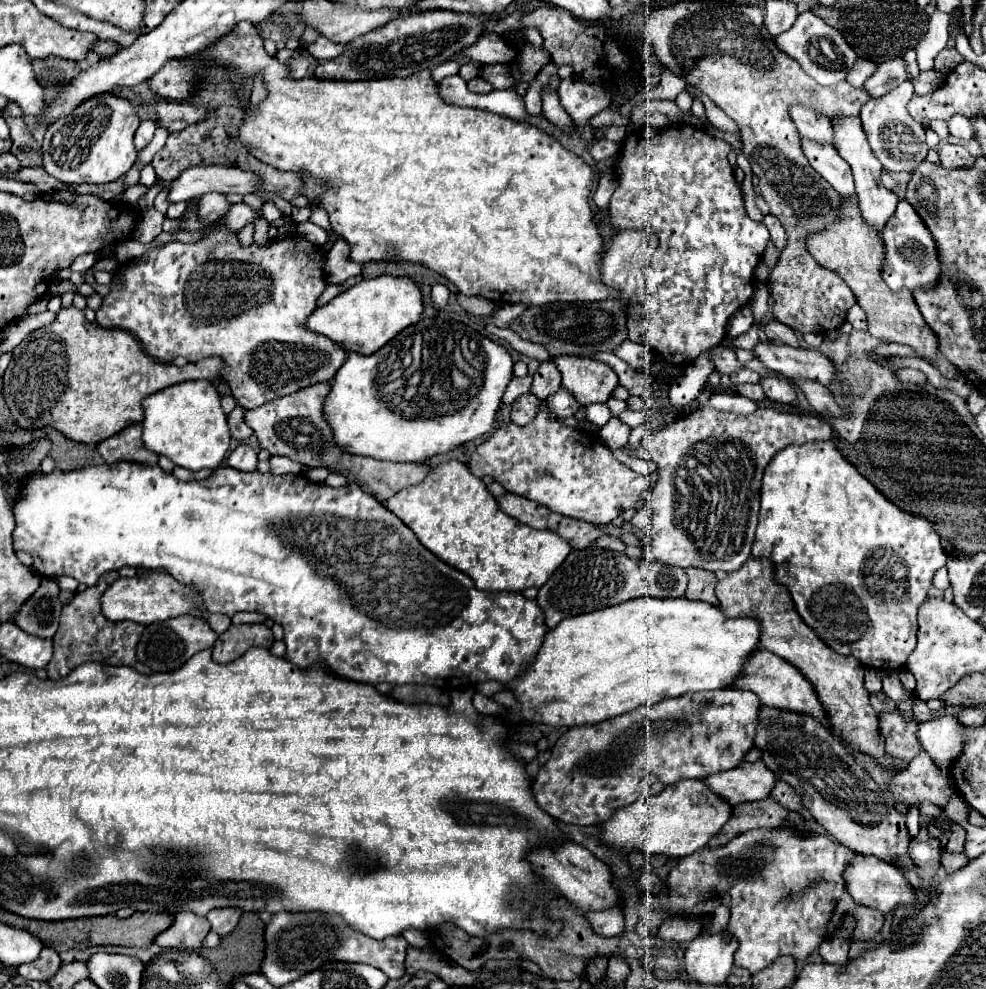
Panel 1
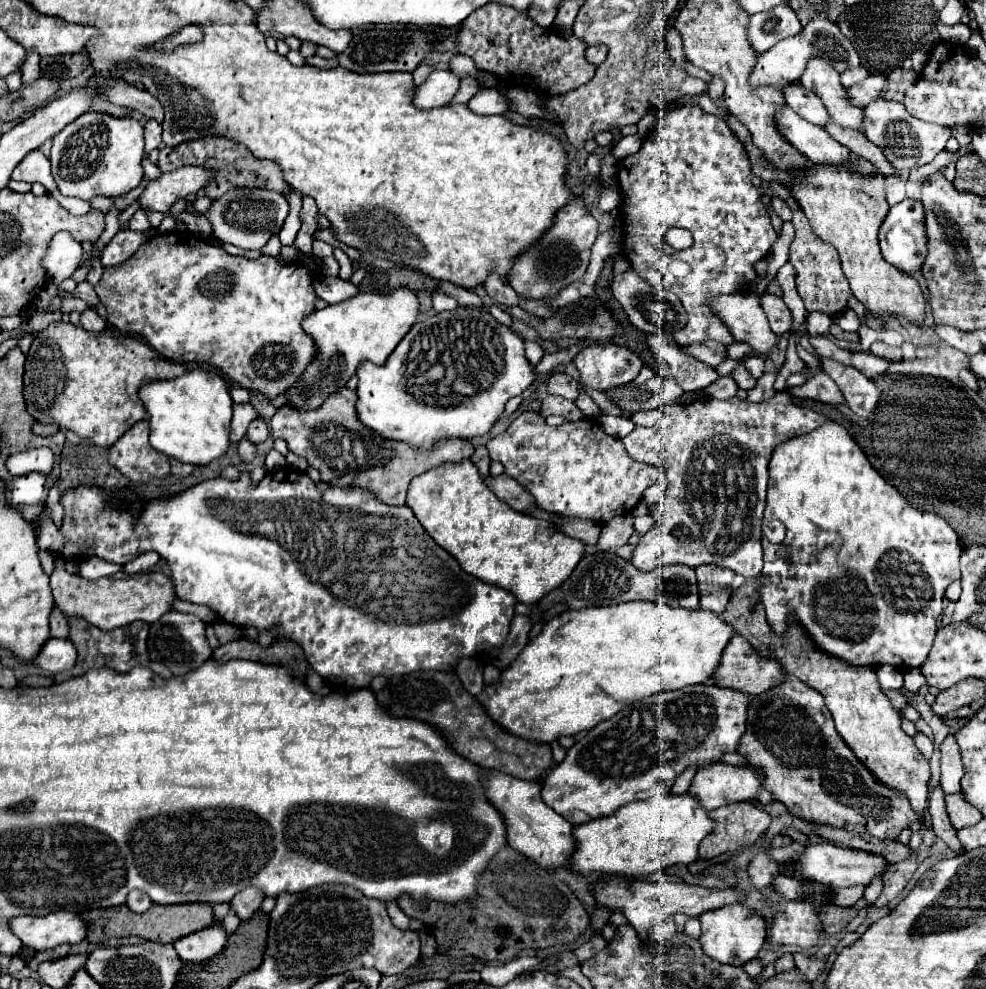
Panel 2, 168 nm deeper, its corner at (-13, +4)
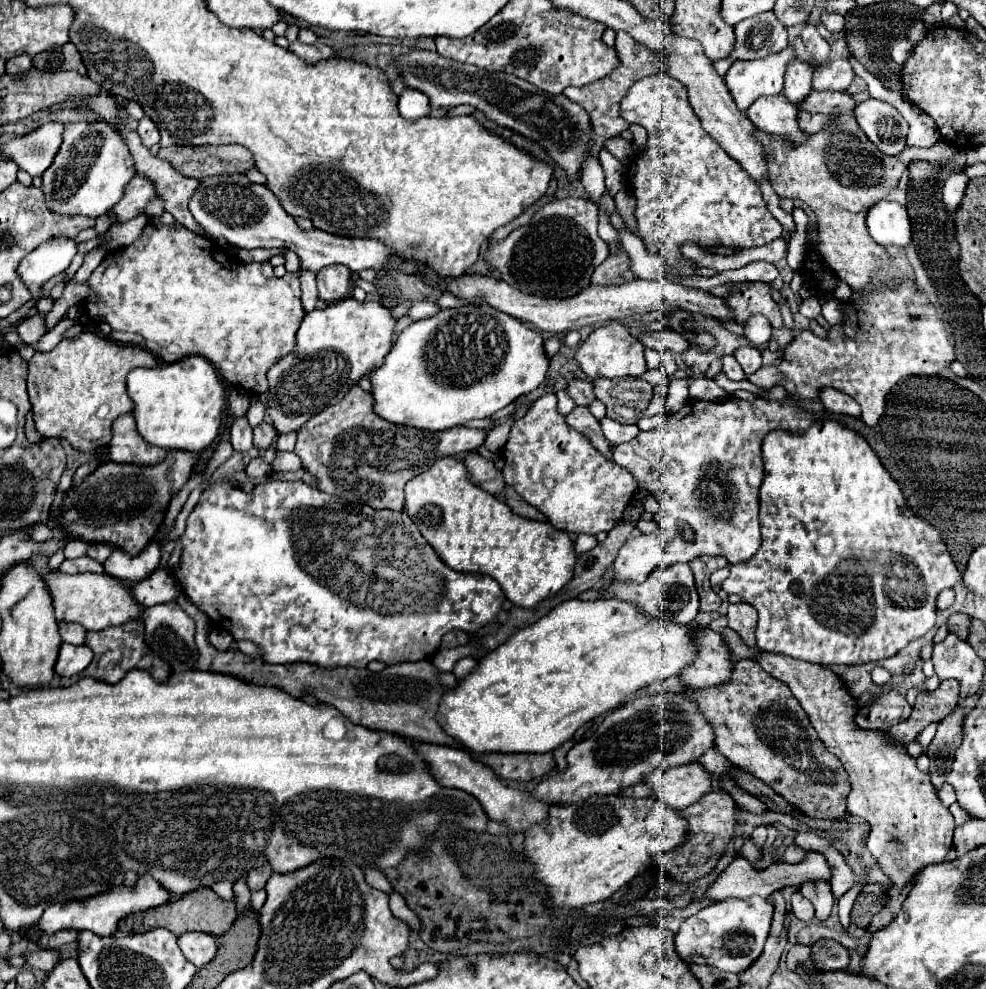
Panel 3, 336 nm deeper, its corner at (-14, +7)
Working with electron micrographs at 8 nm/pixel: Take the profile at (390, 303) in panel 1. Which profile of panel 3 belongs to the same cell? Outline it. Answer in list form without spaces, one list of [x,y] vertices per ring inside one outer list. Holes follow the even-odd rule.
[[[350,296],[330,302],[324,310],[308,312],[296,334],[296,350],[268,372],[268,416],[278,434],[298,430],[312,416],[340,402],[372,368],[378,368],[392,350],[394,326],[396,318],[390,308],[378,302],[358,302]]]

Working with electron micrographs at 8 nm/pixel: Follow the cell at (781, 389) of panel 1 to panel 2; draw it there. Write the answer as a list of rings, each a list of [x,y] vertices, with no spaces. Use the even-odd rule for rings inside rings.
[[[797,345],[797,353],[804,361],[806,367],[811,371],[811,379],[799,387],[789,389],[789,393],[793,397],[799,399],[813,399],[813,401],[821,401],[821,403],[831,403],[831,405],[843,405],[845,397],[839,391],[839,387],[833,383],[833,379],[829,379],[819,365],[818,359],[811,353],[805,351]]]

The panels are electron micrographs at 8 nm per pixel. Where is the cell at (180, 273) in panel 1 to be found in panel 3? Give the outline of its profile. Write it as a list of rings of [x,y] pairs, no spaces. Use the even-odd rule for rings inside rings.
[[[148,224],[136,242],[106,254],[88,284],[90,294],[82,306],[86,306],[94,322],[100,320],[112,326],[112,340],[146,348],[164,362],[202,356],[228,382],[254,394],[268,392],[266,372],[294,350],[296,332],[306,314],[300,300],[300,272],[286,272],[286,276],[278,278],[270,262],[226,268],[212,256],[212,248],[204,246],[200,236],[188,228]]]

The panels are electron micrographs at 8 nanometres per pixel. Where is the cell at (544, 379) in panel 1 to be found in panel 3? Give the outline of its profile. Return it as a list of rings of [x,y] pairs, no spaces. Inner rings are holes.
[[[570,380],[568,388],[566,388],[568,396],[578,404],[578,406],[590,406],[590,402],[596,398],[594,396],[594,390],[592,390],[592,384],[586,382],[586,380]]]

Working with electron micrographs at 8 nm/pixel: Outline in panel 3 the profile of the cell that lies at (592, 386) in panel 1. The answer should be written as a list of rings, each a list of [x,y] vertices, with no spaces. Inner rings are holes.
[[[610,324],[604,328],[594,330],[578,348],[576,360],[580,368],[590,376],[592,380],[598,378],[620,378],[620,376],[640,376],[646,372],[646,360],[644,360],[644,346],[640,340],[630,336],[630,332],[620,324]]]

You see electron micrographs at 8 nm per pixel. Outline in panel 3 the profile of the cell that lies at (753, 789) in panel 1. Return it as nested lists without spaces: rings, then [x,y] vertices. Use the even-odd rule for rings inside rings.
[[[698,762],[656,770],[648,784],[654,788],[656,798],[662,804],[676,810],[684,810],[690,804],[696,804],[702,796],[706,796],[706,792],[712,790],[710,774]]]

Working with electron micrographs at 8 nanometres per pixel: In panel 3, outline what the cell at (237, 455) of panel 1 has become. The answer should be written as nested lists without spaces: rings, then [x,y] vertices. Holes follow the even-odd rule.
[[[238,418],[230,430],[230,442],[234,446],[234,450],[238,452],[248,452],[252,450],[252,428],[248,424],[246,418]]]

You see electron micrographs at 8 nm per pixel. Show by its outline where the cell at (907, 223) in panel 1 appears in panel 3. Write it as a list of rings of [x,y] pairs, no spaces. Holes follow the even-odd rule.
[[[880,202],[866,216],[870,236],[882,246],[906,248],[912,240],[912,224],[906,208],[898,202]]]

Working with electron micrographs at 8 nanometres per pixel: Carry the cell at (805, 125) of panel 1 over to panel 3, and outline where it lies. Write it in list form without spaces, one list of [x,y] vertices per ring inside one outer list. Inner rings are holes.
[[[804,60],[792,62],[788,66],[786,78],[784,78],[784,96],[788,98],[788,102],[798,106],[798,104],[802,104],[802,100],[806,100],[806,96],[810,96],[810,92],[812,92],[810,62],[804,62]]]

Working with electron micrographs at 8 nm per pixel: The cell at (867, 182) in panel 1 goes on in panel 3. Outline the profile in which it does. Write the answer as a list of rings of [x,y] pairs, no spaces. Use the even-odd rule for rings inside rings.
[[[808,24],[808,28],[802,32],[802,40],[804,40],[806,52],[810,56],[810,64],[814,68],[818,64],[826,64],[830,60],[830,44],[816,32],[814,24]]]

